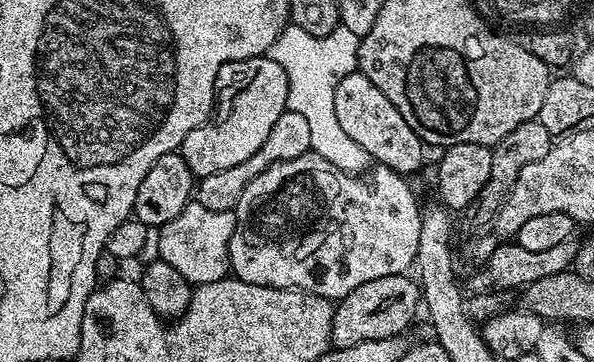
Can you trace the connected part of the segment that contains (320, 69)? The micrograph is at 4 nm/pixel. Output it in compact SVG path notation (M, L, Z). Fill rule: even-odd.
M293 23L285 25L279 38L270 46L267 55L279 66L283 66L287 74L288 111L300 114L311 129L311 149L316 155L327 158L340 172L361 174L370 167L371 161L367 150L359 146L339 126L339 118L335 118L335 90L347 74L358 71L357 55L361 37L351 34L351 30L337 27L326 36L307 34L307 30L299 30Z

